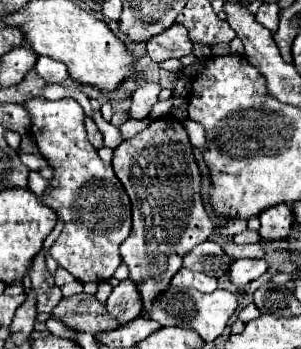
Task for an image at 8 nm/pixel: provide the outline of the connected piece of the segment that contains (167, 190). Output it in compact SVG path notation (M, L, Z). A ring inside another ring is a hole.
M171 115L151 121L151 125L145 131L137 133L129 141L123 141L115 149L113 169L119 181L123 183L133 205L133 229L131 229L131 235L121 245L121 259L129 267L129 279L133 279L139 285L139 293L143 297L141 317L147 317L147 309L151 309L151 301L155 301L159 293L169 289L171 277L181 269L183 255L191 251L195 245L207 241L209 235L221 225L221 219L215 213L207 211L203 205L201 173L193 159L189 137L181 121L177 121Z

